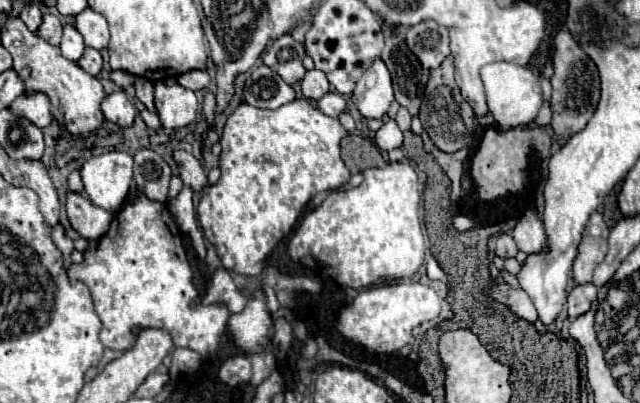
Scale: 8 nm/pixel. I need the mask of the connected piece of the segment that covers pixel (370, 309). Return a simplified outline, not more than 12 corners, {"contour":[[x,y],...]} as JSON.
{"contour":[[421,283],[363,289],[337,329],[371,353],[393,353],[437,319]]}

